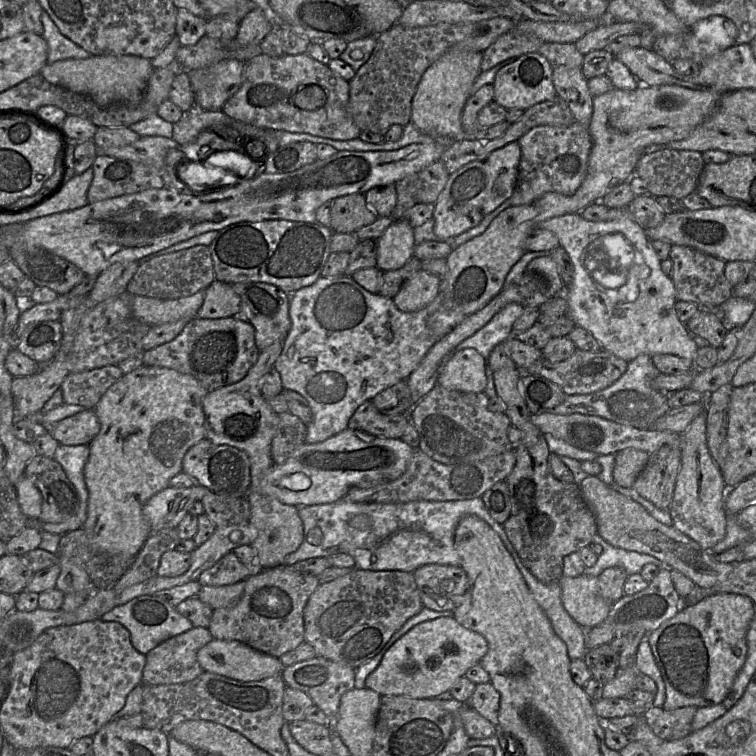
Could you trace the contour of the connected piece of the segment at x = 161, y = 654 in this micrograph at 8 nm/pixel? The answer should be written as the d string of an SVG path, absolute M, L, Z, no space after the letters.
M194 627L160 643L146 654L141 685L182 684L194 680L204 672L197 661L197 653L213 639L207 628Z

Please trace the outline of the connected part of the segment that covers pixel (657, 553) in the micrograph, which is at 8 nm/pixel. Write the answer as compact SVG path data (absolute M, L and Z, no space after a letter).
M587 476L579 484L579 490L581 491L588 508L596 519L597 534L612 546L651 555L658 559L664 567L681 572L690 578L695 585L703 588L709 588L726 581L733 572L733 563L722 563L717 561L711 551L703 549L695 540L673 526L667 526L660 523L653 518L641 504L613 490L597 476Z

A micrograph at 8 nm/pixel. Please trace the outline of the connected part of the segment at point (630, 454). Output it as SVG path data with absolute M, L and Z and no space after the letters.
M633 448L616 453L613 469L615 483L625 488L631 488L649 462L650 456L647 452Z

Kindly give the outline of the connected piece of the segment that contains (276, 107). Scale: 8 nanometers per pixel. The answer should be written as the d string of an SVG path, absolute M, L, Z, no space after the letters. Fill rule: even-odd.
M307 52L279 57L259 54L244 63L243 82L221 109L234 123L275 131L308 133L333 140L359 137L361 130L348 113L349 82L334 73L328 64L313 59ZM308 85L318 85L326 93L324 105L313 111L300 109L293 101L294 95Z

